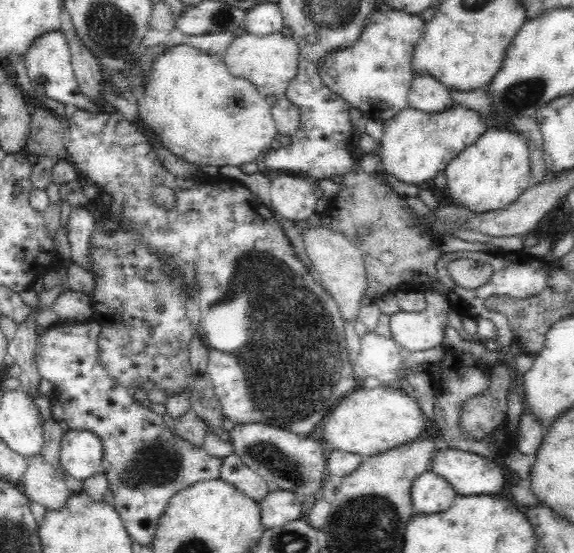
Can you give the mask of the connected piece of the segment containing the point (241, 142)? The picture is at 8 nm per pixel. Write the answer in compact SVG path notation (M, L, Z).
M183 42L164 47L164 51L152 61L150 73L146 73L140 92L142 96L136 103L140 117L162 137L164 147L184 161L216 167L240 167L253 162L262 151L268 151L270 143L277 137L271 112L272 102L251 81L232 75L223 55L210 55Z

